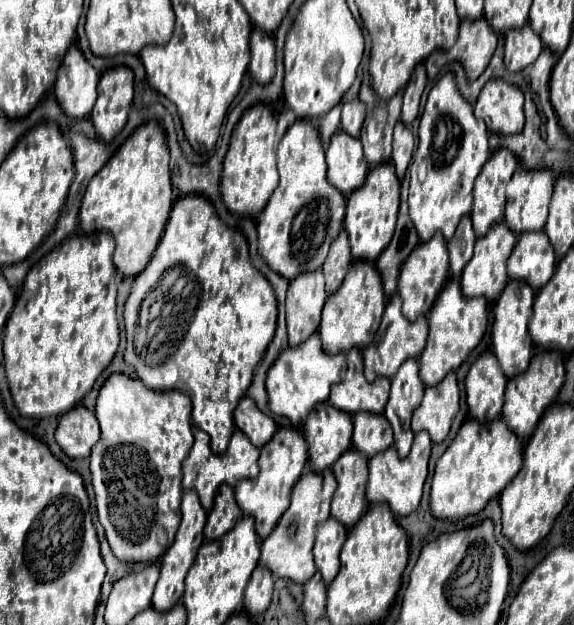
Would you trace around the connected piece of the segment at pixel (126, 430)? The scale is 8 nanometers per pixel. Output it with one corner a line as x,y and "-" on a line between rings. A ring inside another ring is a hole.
115,373
99,391
95,415
101,425
101,437
91,451
91,475
99,521
117,559
129,563
153,563
167,551
181,521
181,463
193,447
191,399
181,391
161,393
147,389
139,379

